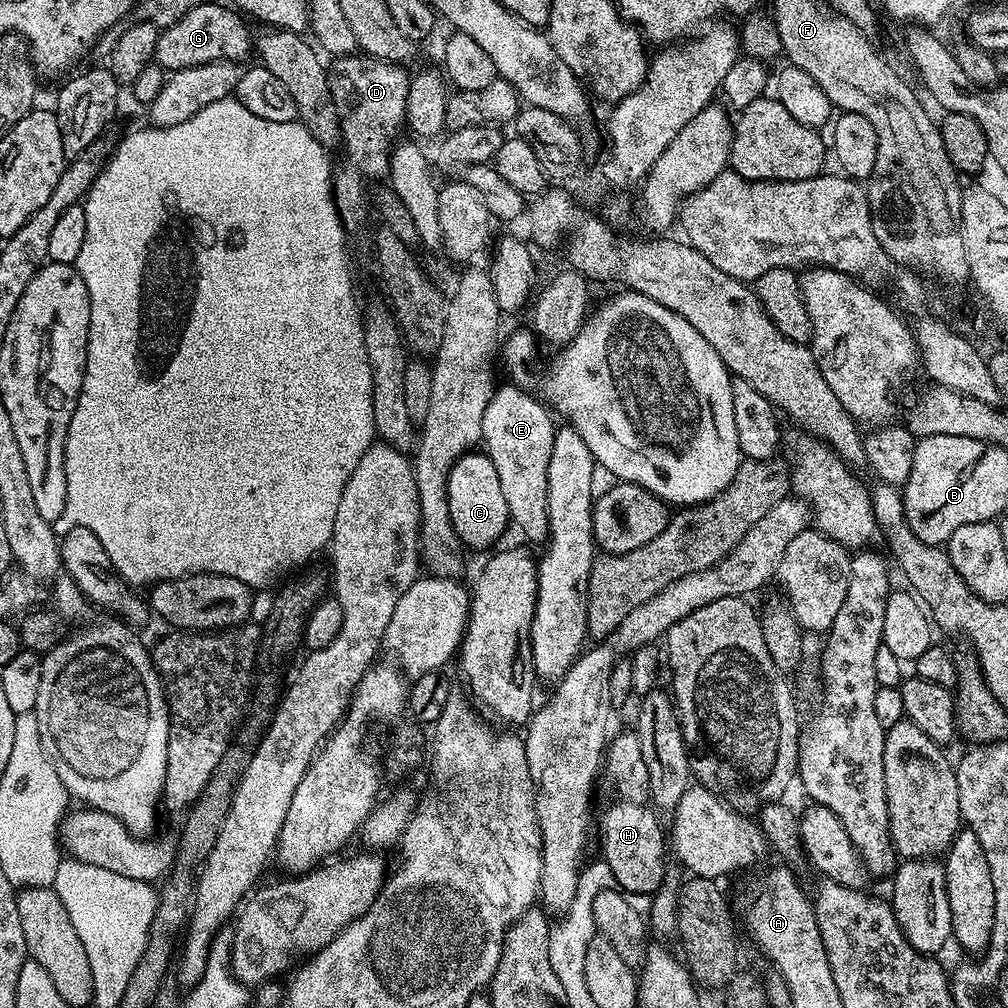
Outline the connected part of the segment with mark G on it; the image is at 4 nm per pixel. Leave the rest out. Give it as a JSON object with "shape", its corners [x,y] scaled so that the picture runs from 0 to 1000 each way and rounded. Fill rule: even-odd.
{"shape":[[[203,2],[200,6],[192,6],[173,26],[162,29],[157,38],[154,63],[168,72],[180,71],[183,67],[191,67],[201,63],[211,63],[217,60],[233,60],[242,62],[242,59],[251,51],[252,36],[246,33],[242,25],[243,17],[229,7],[221,8],[218,4]]]}

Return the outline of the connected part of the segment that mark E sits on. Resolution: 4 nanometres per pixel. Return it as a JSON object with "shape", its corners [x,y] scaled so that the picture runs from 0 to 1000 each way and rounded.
{"shape":[[[506,379],[502,383],[495,382],[489,388],[478,415],[477,439],[494,469],[507,519],[511,523],[513,521],[524,535],[539,541],[545,526],[542,468],[545,465],[552,421],[544,411],[545,406],[522,388]]]}

